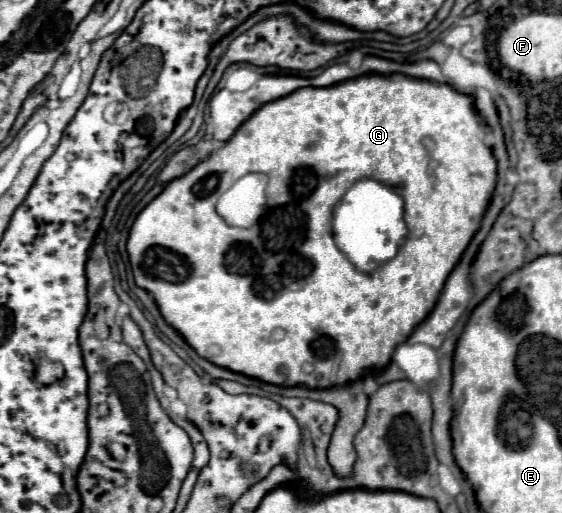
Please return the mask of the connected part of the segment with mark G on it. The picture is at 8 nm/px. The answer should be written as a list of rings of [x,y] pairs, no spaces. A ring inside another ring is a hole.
[[[368,74],[368,76],[346,80],[336,86],[328,86],[328,88],[300,88],[284,98],[278,98],[278,100],[268,102],[262,108],[258,108],[234,132],[234,136],[222,148],[212,152],[206,160],[198,162],[184,176],[178,176],[172,182],[168,182],[168,186],[136,216],[136,220],[130,228],[128,246],[126,246],[134,280],[140,288],[148,290],[154,296],[164,320],[184,336],[184,340],[198,352],[198,356],[214,362],[216,366],[222,366],[232,372],[238,372],[238,374],[244,374],[250,378],[258,378],[262,382],[276,384],[276,386],[306,384],[312,388],[330,388],[330,386],[342,386],[348,382],[356,382],[358,378],[362,378],[362,374],[366,370],[388,366],[392,360],[392,352],[402,342],[408,340],[408,336],[414,332],[414,328],[422,320],[426,320],[426,316],[432,312],[432,308],[440,296],[440,290],[442,290],[448,274],[454,270],[462,252],[470,244],[472,236],[478,232],[482,216],[488,208],[488,202],[490,202],[494,186],[496,186],[496,158],[492,156],[492,150],[484,144],[484,134],[486,134],[486,128],[484,128],[478,112],[474,110],[472,98],[456,92],[448,84],[408,78],[402,74],[392,74],[392,76]],[[248,172],[264,172],[270,178],[264,230],[260,226],[252,226],[248,230],[228,228],[224,224],[224,220],[220,220],[220,216],[214,212],[214,204],[216,204],[218,196],[222,196],[232,186],[232,182],[236,182],[240,176],[244,176]],[[306,362],[314,364],[314,370],[308,374],[302,372],[302,364],[306,364]]]

